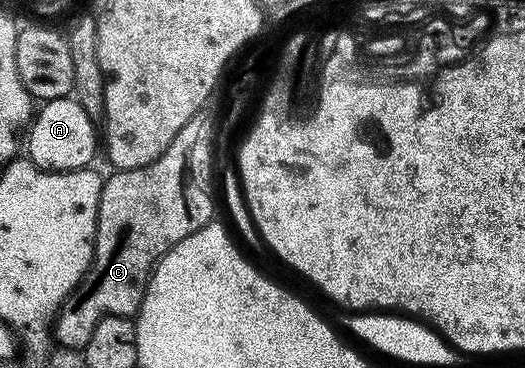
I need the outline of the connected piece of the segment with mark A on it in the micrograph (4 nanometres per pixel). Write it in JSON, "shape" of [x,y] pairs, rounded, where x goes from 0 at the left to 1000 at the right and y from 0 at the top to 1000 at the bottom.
{"shape":[[[139,264],[84,277],[61,321],[53,361],[53,429],[69,451],[90,465],[131,465],[168,457],[175,443],[181,410],[189,405],[189,372],[181,367],[179,326],[173,326],[162,296]]]}

